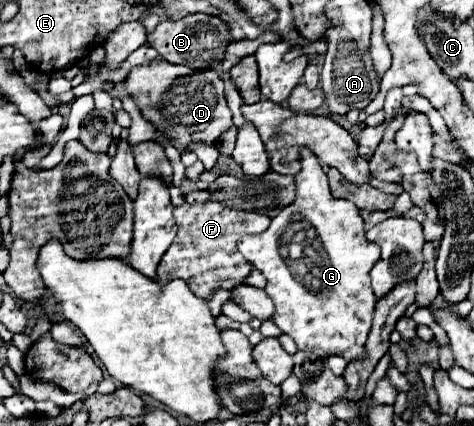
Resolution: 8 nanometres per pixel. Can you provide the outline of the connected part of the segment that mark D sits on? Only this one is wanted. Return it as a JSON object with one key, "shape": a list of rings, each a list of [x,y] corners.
{"shape":[[[154,59],[146,65],[132,67],[122,81],[122,89],[134,99],[144,119],[182,145],[188,141],[216,143],[220,133],[232,127],[232,113],[224,99],[224,81],[214,69],[188,69],[186,65]]]}

